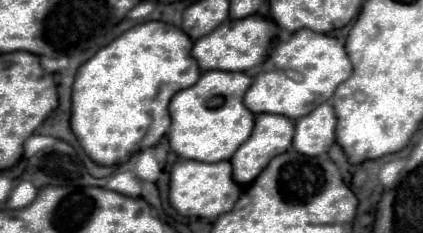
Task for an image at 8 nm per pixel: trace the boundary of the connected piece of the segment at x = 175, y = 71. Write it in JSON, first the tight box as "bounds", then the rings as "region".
{"bounds":[70,21,200,165],"region":[[[146,21],[140,23],[110,45],[102,47],[92,59],[80,65],[76,71],[76,79],[72,85],[72,115],[70,115],[70,129],[76,135],[78,143],[82,145],[84,153],[96,165],[118,165],[128,161],[134,149],[148,149],[154,147],[168,131],[168,101],[180,89],[194,85],[200,79],[200,69],[196,61],[192,61],[192,41],[184,37],[178,27],[166,25],[162,21]]]}

